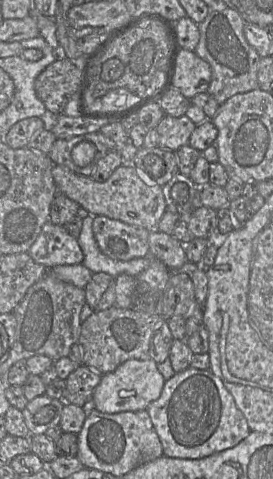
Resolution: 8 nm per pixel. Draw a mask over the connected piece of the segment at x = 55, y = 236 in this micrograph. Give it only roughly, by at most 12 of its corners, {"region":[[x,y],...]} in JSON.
{"region":[[49,221],[28,254],[48,269],[81,264],[78,240]]}

